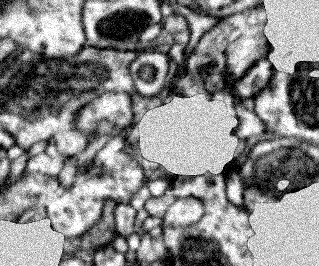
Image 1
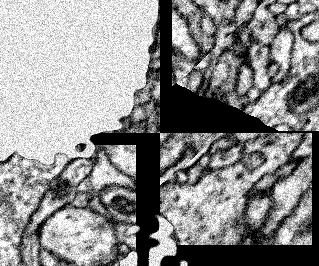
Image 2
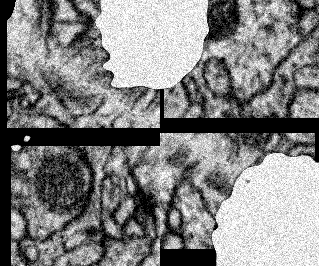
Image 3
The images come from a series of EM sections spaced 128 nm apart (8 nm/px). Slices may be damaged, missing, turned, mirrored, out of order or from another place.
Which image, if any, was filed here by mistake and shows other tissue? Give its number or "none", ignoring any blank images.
none

